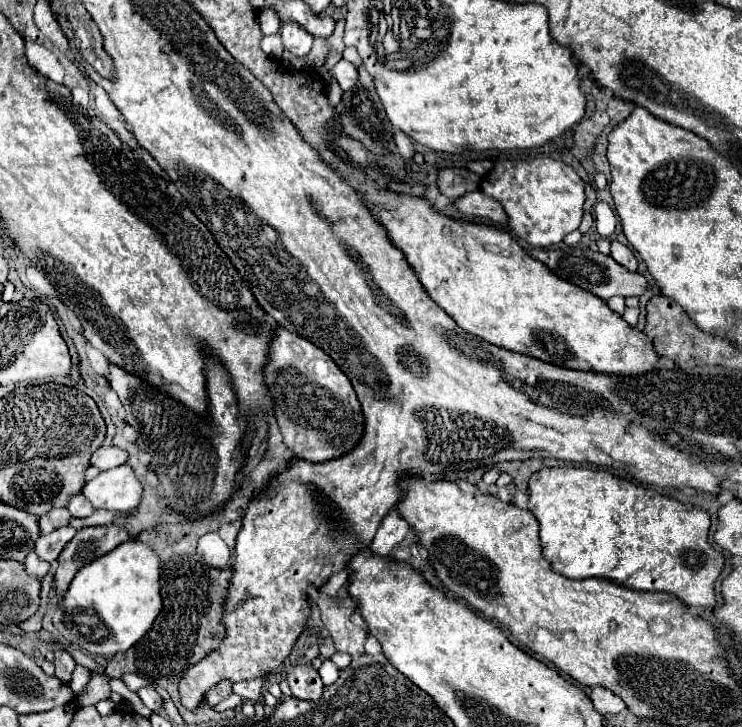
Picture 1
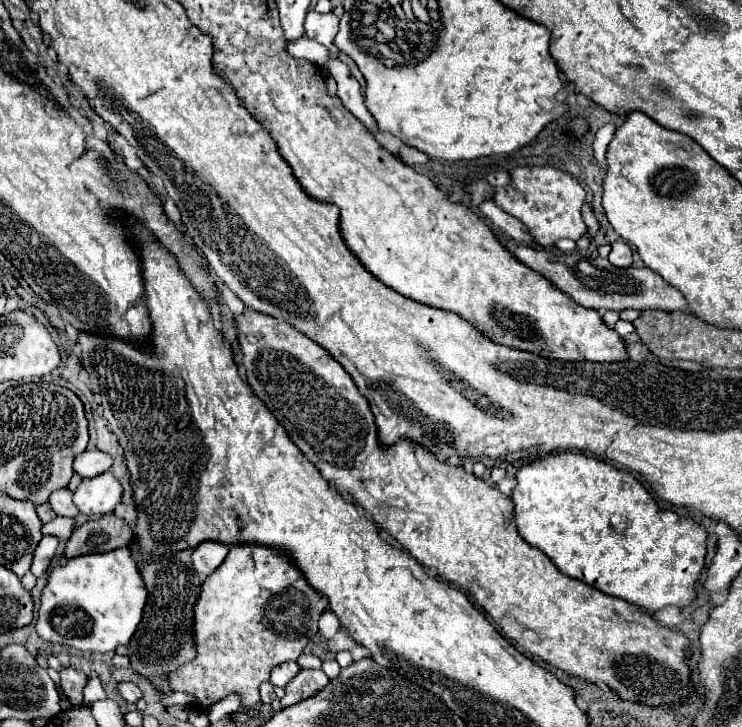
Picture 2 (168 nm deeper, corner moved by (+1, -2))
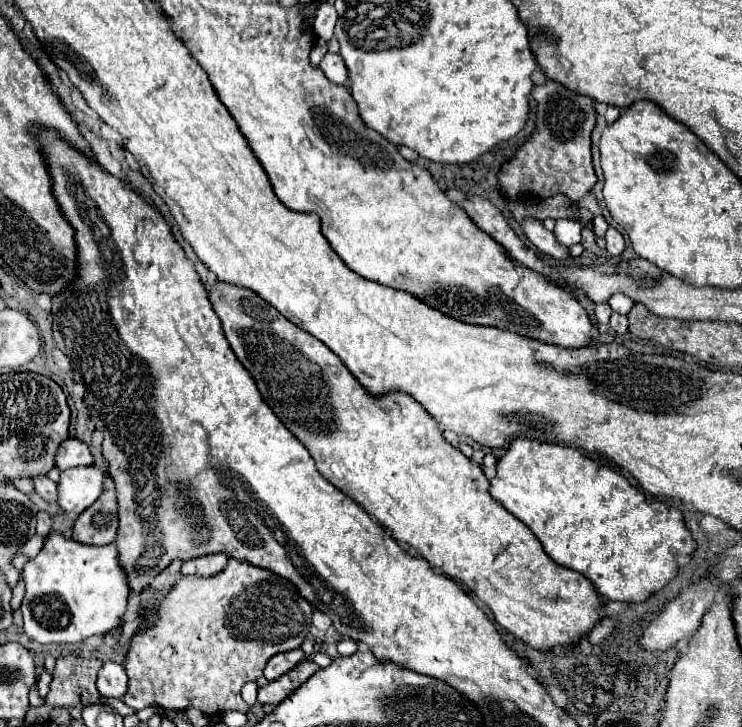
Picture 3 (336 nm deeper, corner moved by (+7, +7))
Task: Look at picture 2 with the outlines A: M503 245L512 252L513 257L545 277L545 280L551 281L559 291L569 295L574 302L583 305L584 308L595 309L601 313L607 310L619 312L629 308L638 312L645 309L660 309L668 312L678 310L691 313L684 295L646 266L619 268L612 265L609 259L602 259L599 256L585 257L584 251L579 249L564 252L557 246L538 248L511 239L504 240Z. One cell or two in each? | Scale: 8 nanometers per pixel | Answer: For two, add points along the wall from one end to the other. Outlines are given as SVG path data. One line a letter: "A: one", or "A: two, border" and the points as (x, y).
A: one

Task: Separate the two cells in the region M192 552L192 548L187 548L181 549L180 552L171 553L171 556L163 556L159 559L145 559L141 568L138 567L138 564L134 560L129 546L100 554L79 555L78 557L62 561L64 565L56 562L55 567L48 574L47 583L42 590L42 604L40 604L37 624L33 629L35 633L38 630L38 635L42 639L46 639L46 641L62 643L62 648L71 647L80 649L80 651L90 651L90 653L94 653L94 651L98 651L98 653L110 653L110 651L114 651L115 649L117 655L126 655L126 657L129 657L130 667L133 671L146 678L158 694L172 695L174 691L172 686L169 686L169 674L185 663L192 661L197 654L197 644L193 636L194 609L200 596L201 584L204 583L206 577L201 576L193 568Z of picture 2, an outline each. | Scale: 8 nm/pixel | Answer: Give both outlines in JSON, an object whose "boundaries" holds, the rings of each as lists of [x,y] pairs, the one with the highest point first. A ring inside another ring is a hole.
{"boundaries":[[[[129,546],[120,547],[100,554],[79,555],[72,559],[55,563],[47,577],[47,583],[42,590],[37,624],[33,627],[35,633],[46,641],[62,643],[62,648],[71,647],[80,651],[98,651],[110,653],[119,646],[128,646],[131,637],[136,632],[147,603],[146,591],[141,570],[133,558]]],[[[192,548],[181,549],[180,552],[171,553],[171,556],[163,556],[159,559],[145,559],[140,568],[146,591],[147,603],[144,606],[144,614],[136,632],[128,642],[128,646],[119,646],[115,649],[117,655],[126,655],[130,659],[130,667],[152,684],[158,694],[172,695],[172,686],[169,686],[169,674],[188,663],[196,657],[197,644],[193,636],[194,609],[200,596],[201,584],[205,576],[197,573],[192,565]]]]}

